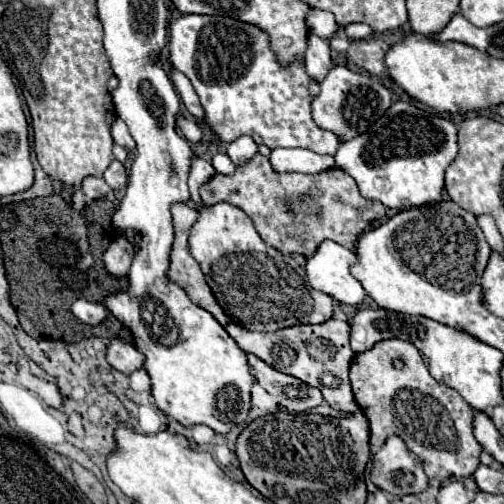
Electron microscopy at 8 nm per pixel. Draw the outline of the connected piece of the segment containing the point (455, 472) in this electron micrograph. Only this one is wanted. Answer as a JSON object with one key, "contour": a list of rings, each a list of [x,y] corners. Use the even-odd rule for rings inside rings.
{"contour":[[[387,339],[379,341],[373,349],[355,355],[351,361],[351,385],[353,395],[369,419],[371,427],[371,451],[375,453],[389,435],[397,435],[405,441],[421,461],[429,479],[465,479],[479,461],[483,447],[473,437],[473,409],[457,391],[437,383],[417,351],[407,341]],[[393,359],[401,359],[403,367],[397,369]]]}

